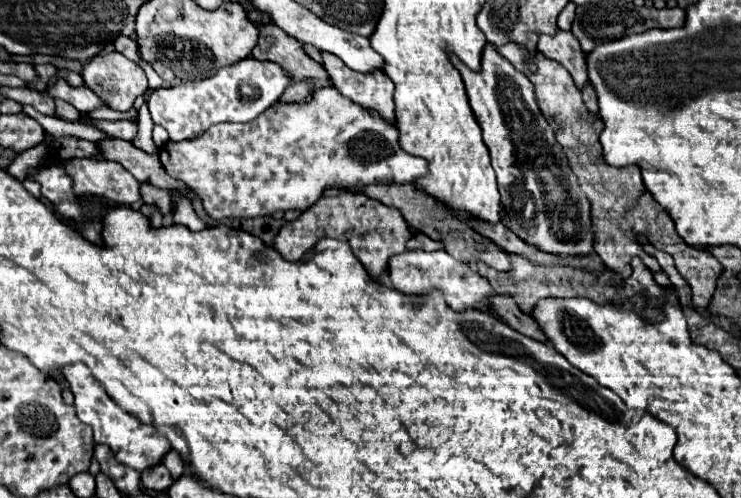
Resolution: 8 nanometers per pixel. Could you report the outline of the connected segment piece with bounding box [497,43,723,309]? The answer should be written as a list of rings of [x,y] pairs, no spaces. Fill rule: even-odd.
[[[507,43],[499,47],[497,51],[509,63],[513,63],[515,69],[523,71],[535,87],[537,105],[541,113],[545,115],[547,123],[551,125],[551,129],[555,131],[555,139],[561,143],[569,159],[569,167],[577,175],[581,191],[591,203],[591,229],[595,233],[593,249],[601,257],[601,261],[609,269],[617,271],[623,279],[631,275],[631,257],[635,255],[639,255],[651,271],[659,271],[659,263],[653,257],[647,257],[647,253],[643,253],[643,249],[639,247],[635,239],[635,233],[643,233],[649,237],[649,243],[653,247],[673,255],[679,273],[687,279],[687,283],[693,289],[693,303],[699,309],[705,309],[715,291],[717,277],[723,271],[721,263],[711,253],[687,245],[675,231],[675,223],[671,221],[671,217],[663,211],[663,207],[659,207],[659,203],[645,189],[639,189],[629,195],[629,187],[631,187],[629,183],[641,183],[639,167],[633,165],[633,167],[619,169],[619,167],[611,167],[605,163],[603,153],[601,153],[601,143],[599,143],[603,123],[599,121],[597,115],[591,115],[585,109],[581,91],[575,87],[571,75],[563,67],[559,67],[559,63],[549,61],[543,53],[537,51],[533,57],[525,47],[517,43]]]

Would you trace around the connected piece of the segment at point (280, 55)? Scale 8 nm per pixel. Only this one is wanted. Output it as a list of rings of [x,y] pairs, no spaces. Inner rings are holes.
[[[259,23],[257,27],[259,27],[259,41],[251,51],[255,59],[281,63],[281,67],[289,71],[293,81],[311,77],[315,79],[315,89],[331,85],[323,67],[315,63],[309,55],[305,55],[303,45],[297,39],[291,39],[275,23]]]

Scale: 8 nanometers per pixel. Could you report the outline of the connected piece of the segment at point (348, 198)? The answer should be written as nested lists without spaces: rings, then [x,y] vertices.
[[[339,191],[335,195],[325,195],[315,203],[315,207],[301,213],[295,221],[285,223],[275,241],[273,247],[287,259],[287,261],[299,261],[305,251],[309,251],[321,237],[333,237],[339,241],[347,241],[353,249],[353,253],[363,261],[365,269],[371,273],[371,277],[379,277],[381,271],[387,269],[387,261],[395,253],[403,253],[407,247],[407,241],[413,237],[413,231],[407,227],[405,219],[397,209],[391,209],[377,199],[371,199],[363,193],[353,191]]]

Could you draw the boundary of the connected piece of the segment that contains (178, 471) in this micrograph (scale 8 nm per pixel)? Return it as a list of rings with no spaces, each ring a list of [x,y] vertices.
[[[173,451],[167,453],[167,459],[163,459],[163,465],[169,469],[173,479],[179,479],[183,475],[183,471],[185,471],[185,463]]]

